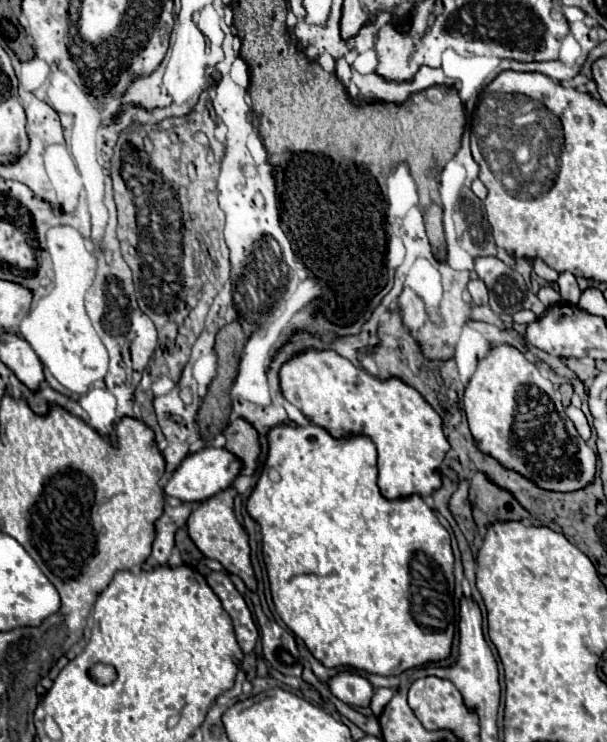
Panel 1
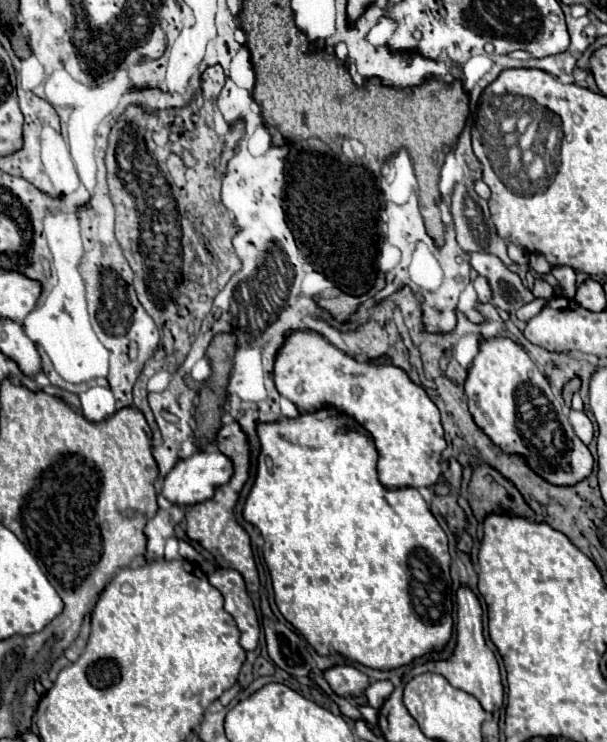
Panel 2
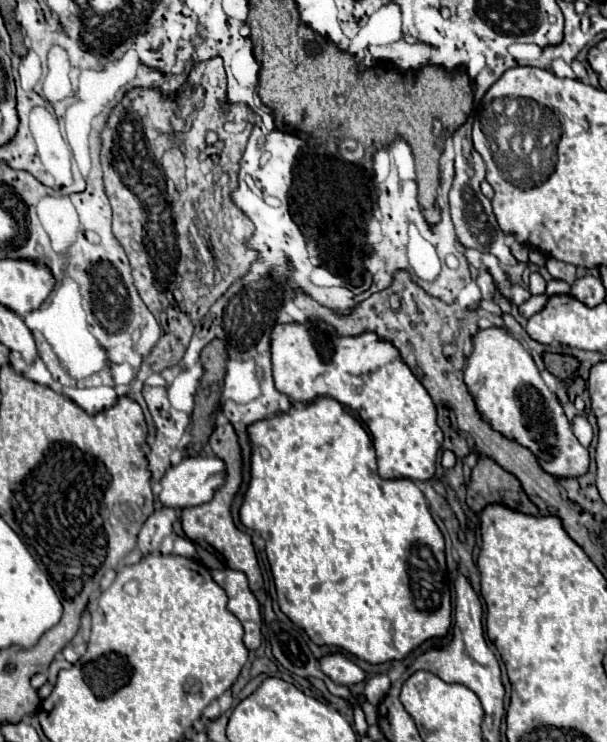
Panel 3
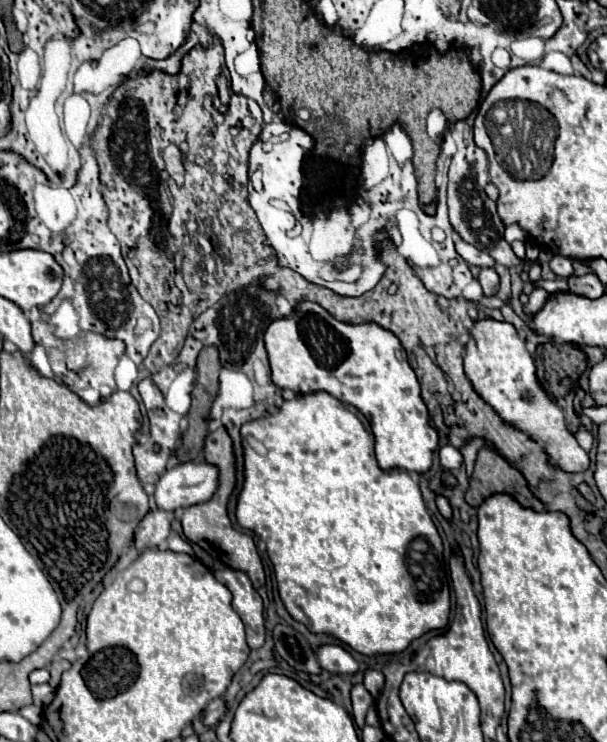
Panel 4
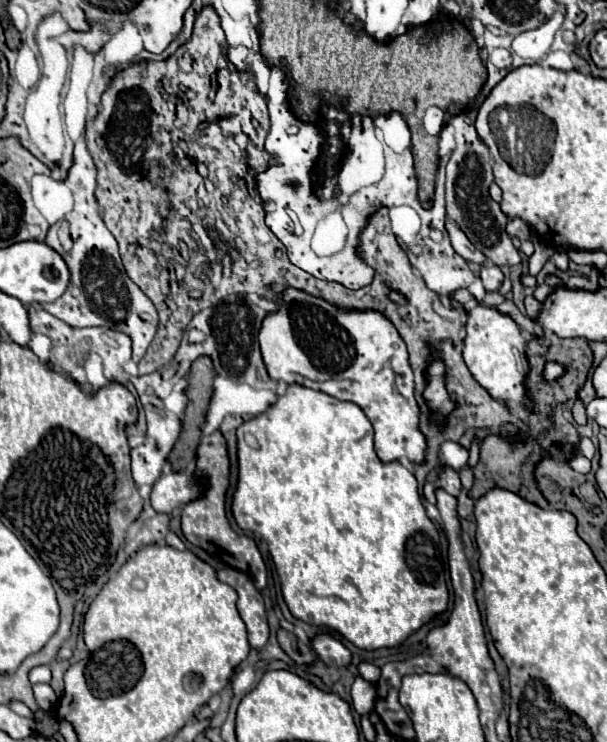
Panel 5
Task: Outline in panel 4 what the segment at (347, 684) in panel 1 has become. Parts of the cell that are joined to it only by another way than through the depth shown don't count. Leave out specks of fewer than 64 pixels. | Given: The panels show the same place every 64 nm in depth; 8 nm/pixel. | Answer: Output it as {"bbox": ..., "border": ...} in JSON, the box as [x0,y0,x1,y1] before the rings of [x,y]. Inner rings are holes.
{"bbox":[318,644,358,676],"border":[[[334,644],[322,646],[318,650],[318,662],[324,670],[332,674],[354,676],[358,672],[358,662],[342,646],[334,646]]]}

